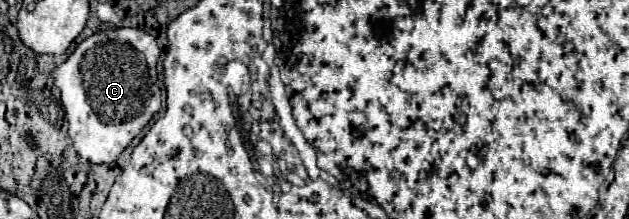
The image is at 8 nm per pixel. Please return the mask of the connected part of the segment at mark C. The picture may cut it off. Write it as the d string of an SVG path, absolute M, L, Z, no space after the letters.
M139 28L101 30L85 38L53 72L69 120L69 138L77 154L91 164L111 164L161 108L157 86L159 46Z

